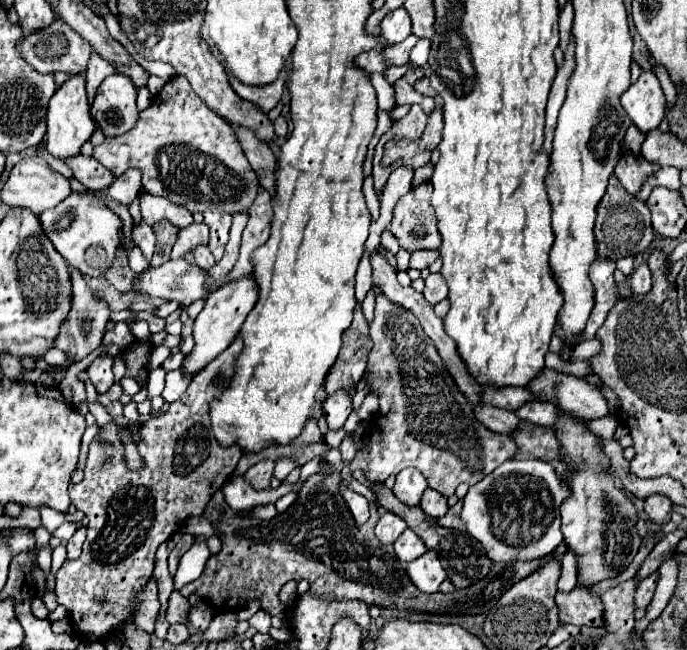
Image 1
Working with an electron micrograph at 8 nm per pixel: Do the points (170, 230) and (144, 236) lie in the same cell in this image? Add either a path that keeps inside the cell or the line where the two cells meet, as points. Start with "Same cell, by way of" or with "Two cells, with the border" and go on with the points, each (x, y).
Two cells, with the border (149, 261), (152, 259), (156, 247), (156, 239), (154, 229), (152, 228), (152, 226)

